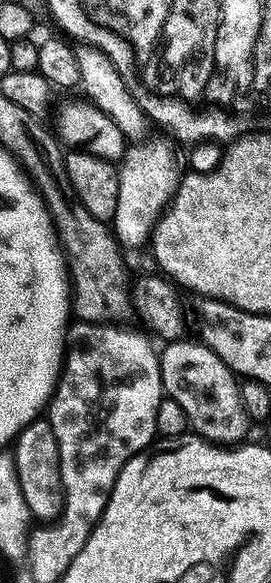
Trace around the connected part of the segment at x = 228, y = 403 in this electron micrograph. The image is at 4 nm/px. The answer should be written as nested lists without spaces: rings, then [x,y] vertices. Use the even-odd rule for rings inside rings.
[[[181,339],[169,341],[159,350],[160,374],[167,396],[172,397],[186,411],[188,424],[199,436],[221,447],[243,442],[248,433],[250,418],[240,398],[240,381],[218,355],[203,340]]]

